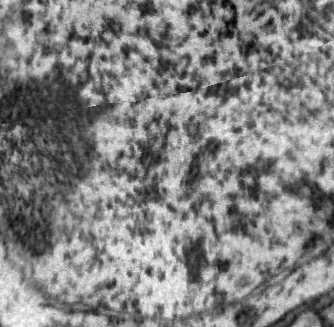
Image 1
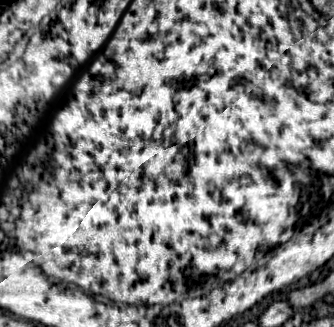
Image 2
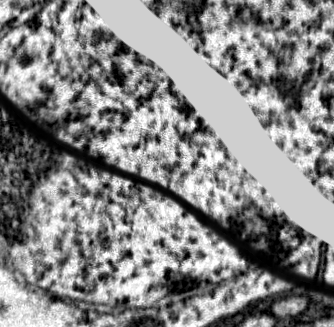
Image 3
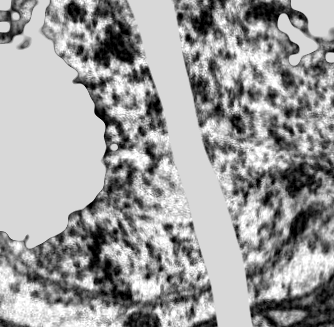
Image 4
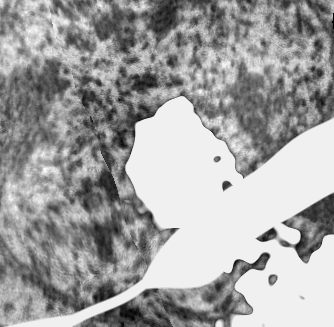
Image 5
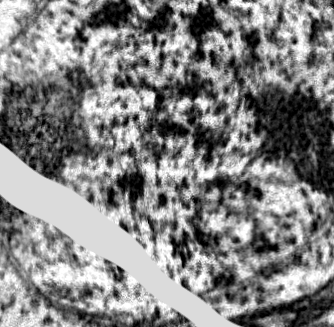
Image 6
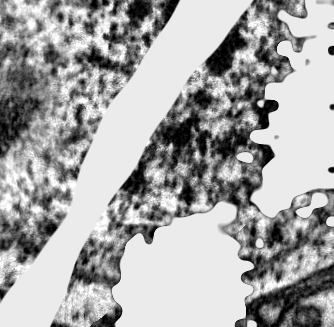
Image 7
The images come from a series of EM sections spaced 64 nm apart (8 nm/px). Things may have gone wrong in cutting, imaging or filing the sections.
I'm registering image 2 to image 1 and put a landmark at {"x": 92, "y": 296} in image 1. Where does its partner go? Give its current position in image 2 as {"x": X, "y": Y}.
{"x": 84, "y": 279}

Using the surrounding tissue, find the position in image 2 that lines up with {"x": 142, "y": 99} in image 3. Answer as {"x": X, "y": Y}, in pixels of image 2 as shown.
{"x": 139, "y": 92}

